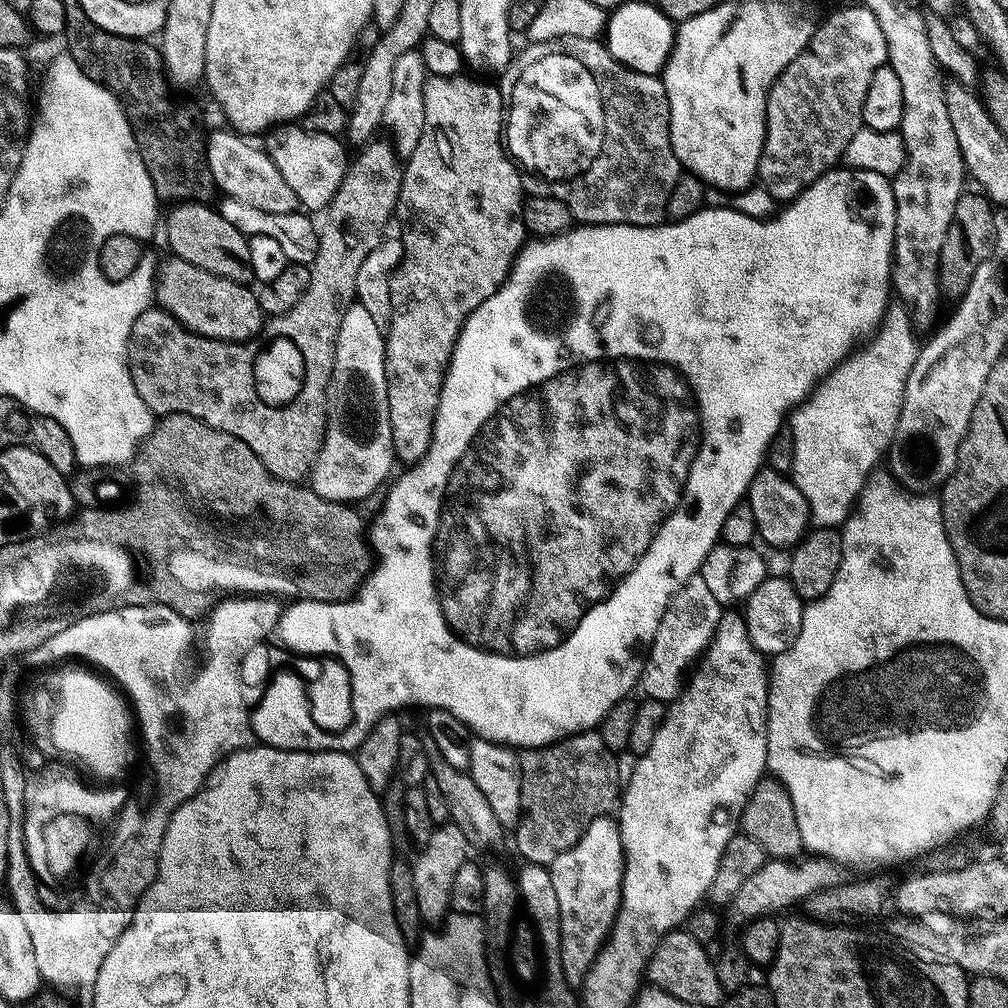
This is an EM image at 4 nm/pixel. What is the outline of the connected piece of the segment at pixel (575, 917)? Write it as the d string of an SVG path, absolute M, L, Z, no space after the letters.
M611 815L595 818L577 844L550 865L560 915L561 975L572 988L581 987L600 947L612 931L620 909L624 851L619 823Z

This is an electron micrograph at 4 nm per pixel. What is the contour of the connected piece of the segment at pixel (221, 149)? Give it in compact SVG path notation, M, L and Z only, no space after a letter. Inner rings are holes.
M235 130L228 132L208 132L208 165L217 189L224 196L238 198L238 202L246 202L246 206L255 206L257 210L266 210L266 214L290 214L297 211L294 190L282 178L278 166L264 151L263 147L252 145L251 139L245 138Z

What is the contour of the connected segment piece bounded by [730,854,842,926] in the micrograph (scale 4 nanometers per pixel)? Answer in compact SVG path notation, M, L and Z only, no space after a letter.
M815 854L805 855L795 862L779 858L765 859L757 873L752 874L742 884L738 894L734 894L734 898L730 901L732 916L740 923L740 926L747 926L753 920L768 918L776 914L772 912L784 912L787 908L796 908L812 894L839 886L842 882L840 872L842 872L841 865L835 860L828 860L825 856Z

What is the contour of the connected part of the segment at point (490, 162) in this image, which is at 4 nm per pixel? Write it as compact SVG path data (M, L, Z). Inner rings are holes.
M468 74L458 76L429 76L424 83L424 109L426 110L426 122L422 130L422 138L418 138L418 146L407 157L403 165L404 177L400 187L400 197L396 203L399 223L402 225L402 239L404 241L404 257L400 259L395 274L390 282L390 302L392 303L392 321L386 329L384 338L384 361L386 362L386 394L388 395L388 409L390 410L390 434L392 435L392 450L397 461L404 466L411 466L419 462L426 454L426 450L432 441L432 427L440 401L440 391L444 385L444 375L449 372L448 363L452 357L452 351L461 332L465 331L468 316L484 306L492 295L500 291L500 287L506 282L506 278L512 270L516 256L526 243L526 231L523 224L523 208L526 199L524 184L520 181L522 172L514 163L505 149L504 122L506 119L506 96L500 93L492 84L487 84L487 79L474 78L471 80Z

